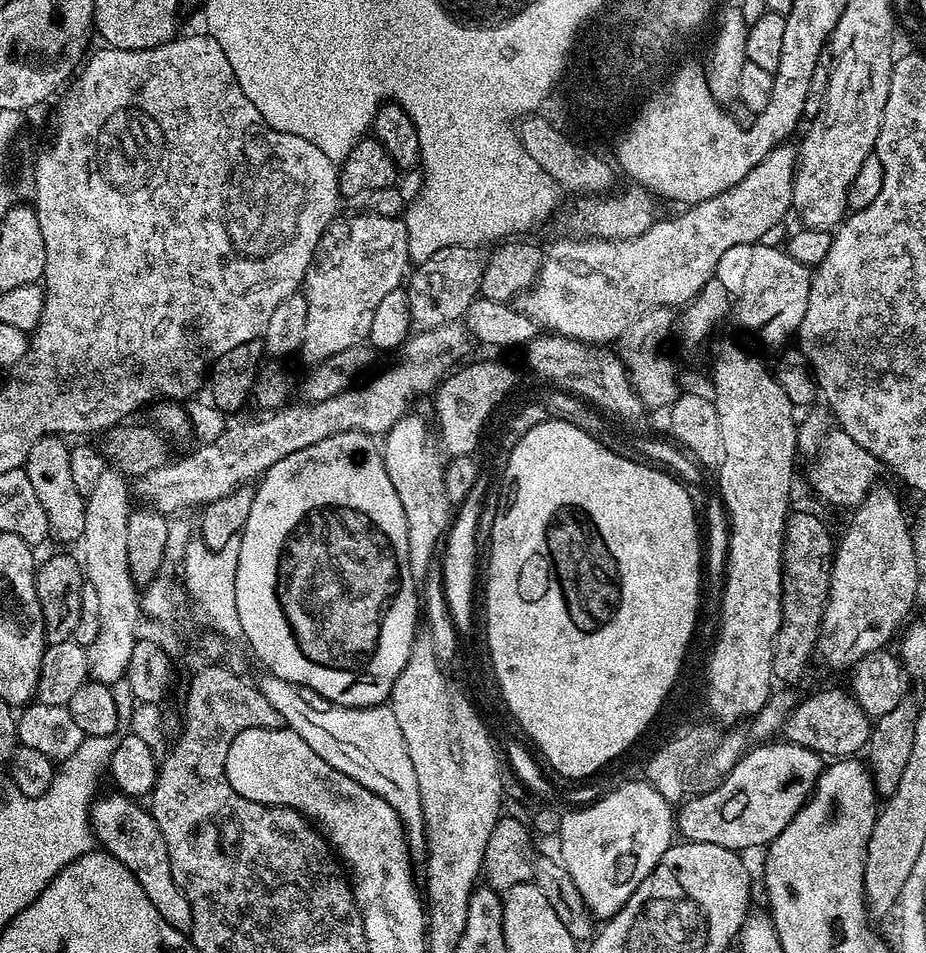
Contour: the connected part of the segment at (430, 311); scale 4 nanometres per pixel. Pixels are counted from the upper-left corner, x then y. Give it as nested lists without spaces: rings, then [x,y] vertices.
[[[476,246],[443,248],[429,260],[421,260],[407,277],[406,291],[410,298],[410,318],[416,332],[430,332],[447,324],[463,321],[468,308],[480,296],[485,257]]]

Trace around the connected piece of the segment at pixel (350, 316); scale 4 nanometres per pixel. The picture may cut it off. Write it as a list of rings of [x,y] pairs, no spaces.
[[[341,215],[329,224],[304,276],[302,295],[308,306],[306,334],[299,355],[304,356],[308,366],[320,364],[334,354],[342,354],[342,350],[350,350],[350,346],[365,343],[374,309],[386,294],[390,294],[390,290],[405,283],[410,268],[408,228],[403,219],[349,215]]]

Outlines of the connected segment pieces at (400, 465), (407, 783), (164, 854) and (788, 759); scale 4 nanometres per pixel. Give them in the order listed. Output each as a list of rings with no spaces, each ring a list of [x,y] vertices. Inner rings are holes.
[[[415,414],[403,416],[382,440],[382,455],[386,474],[398,490],[398,502],[406,510],[406,538],[408,539],[408,557],[413,577],[422,578],[429,564],[433,563],[438,545],[445,539],[450,527],[450,501],[444,485],[445,461],[440,461],[438,453],[432,449],[432,440],[428,437],[428,428]]]
[[[264,674],[264,677],[258,680],[258,687],[266,698],[266,702],[270,702],[270,706],[278,710],[278,714],[282,714],[286,727],[294,734],[298,734],[298,738],[302,738],[302,742],[306,742],[306,746],[310,746],[310,750],[314,750],[314,754],[322,758],[322,762],[330,762],[334,770],[354,778],[354,782],[366,786],[366,790],[390,802],[390,806],[404,823],[404,831],[408,837],[408,851],[413,861],[423,861],[428,850],[428,839],[424,833],[422,798],[418,794],[418,774],[414,774],[414,762],[410,762],[410,754],[406,750],[406,738],[402,738],[402,729],[398,727],[398,718],[394,718],[391,707],[376,704],[372,708],[341,708],[339,706],[315,708],[307,700],[309,697],[297,685],[271,674]]]
[[[119,794],[101,795],[93,799],[90,819],[95,839],[103,851],[108,852],[118,862],[122,862],[138,878],[138,886],[146,890],[146,898],[154,902],[154,910],[174,926],[174,930],[185,934],[192,931],[192,915],[190,902],[182,894],[182,890],[174,882],[174,874],[170,870],[170,854],[166,850],[166,842],[162,838],[162,830],[154,822],[151,811],[144,808],[143,803]]]
[[[776,743],[749,747],[718,787],[683,801],[684,809],[678,812],[678,832],[685,841],[714,842],[714,846],[733,850],[763,849],[790,826],[794,814],[812,795],[822,771],[822,757],[806,746]]]

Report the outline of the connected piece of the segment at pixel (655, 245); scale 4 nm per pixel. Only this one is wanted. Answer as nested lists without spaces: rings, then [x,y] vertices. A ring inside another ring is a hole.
[[[785,142],[778,145],[774,150],[770,150],[770,154],[766,154],[766,158],[762,158],[762,162],[758,162],[758,166],[754,166],[754,170],[750,170],[750,174],[746,174],[746,178],[742,178],[742,182],[738,182],[730,190],[726,190],[722,194],[718,194],[709,200],[703,200],[700,204],[693,204],[685,207],[681,216],[676,216],[673,220],[657,219],[651,228],[647,228],[645,232],[638,237],[632,237],[629,240],[601,240],[589,238],[564,238],[568,240],[560,240],[557,244],[552,244],[546,248],[544,252],[544,263],[540,265],[540,274],[536,278],[536,283],[523,293],[522,311],[530,317],[541,329],[547,330],[549,333],[558,336],[569,336],[575,340],[583,340],[585,344],[602,344],[611,345],[613,342],[619,341],[625,330],[638,319],[642,314],[646,314],[646,310],[651,308],[671,308],[675,309],[676,304],[681,306],[687,305],[695,300],[704,287],[707,286],[709,280],[716,275],[716,267],[722,258],[722,254],[726,254],[726,250],[730,250],[730,246],[742,246],[743,244],[757,243],[762,234],[766,233],[775,223],[783,221],[787,212],[792,208],[792,179],[796,173],[796,157],[798,155],[795,147],[791,148],[791,143]]]

